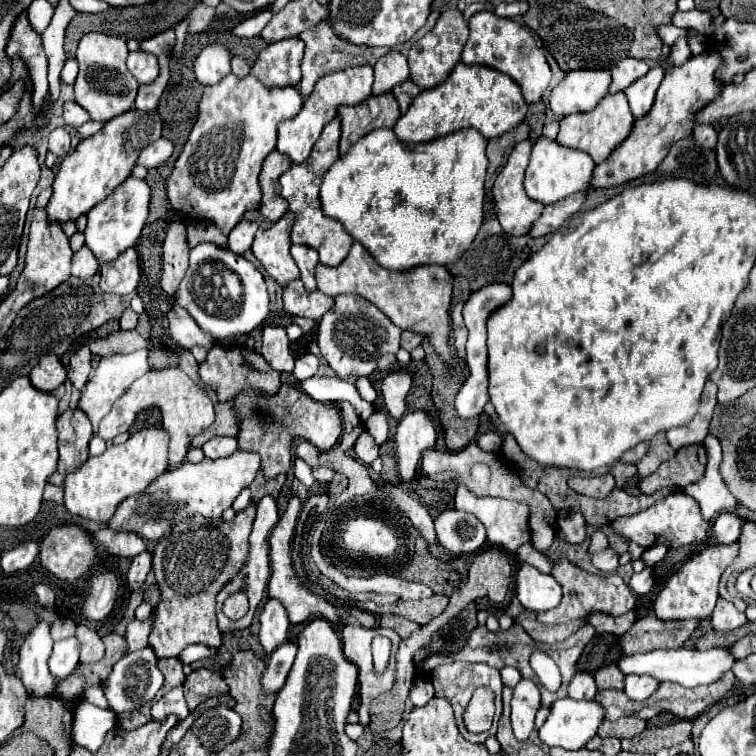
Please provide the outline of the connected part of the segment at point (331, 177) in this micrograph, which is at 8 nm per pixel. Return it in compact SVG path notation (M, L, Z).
M468 128L468 130L460 130L460 132L452 132L444 138L436 138L432 142L424 142L424 144L406 144L402 140L396 138L394 130L374 130L372 134L366 134L364 138L360 138L360 142L356 142L356 146L352 146L344 156L340 156L330 170L324 174L322 184L320 184L320 204L322 204L322 214L326 218L336 218L344 224L346 232L358 240L374 258L380 266L388 268L388 270L396 270L396 272L404 272L422 264L454 264L456 260L460 260L460 256L470 248L470 244L474 242L482 220L484 220L484 178L486 178L486 166L488 166L488 158L486 158L486 138Z

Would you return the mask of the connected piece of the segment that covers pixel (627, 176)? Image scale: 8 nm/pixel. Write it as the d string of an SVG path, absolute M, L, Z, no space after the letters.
M706 52L700 56L692 56L682 66L670 68L658 88L652 110L644 118L634 120L632 134L624 138L624 142L620 142L620 146L612 150L610 158L600 162L592 172L592 188L620 186L628 180L654 172L664 160L664 156L668 154L670 146L676 140L692 134L694 116L720 94L722 88L714 78L718 66L720 66L720 56L714 52Z

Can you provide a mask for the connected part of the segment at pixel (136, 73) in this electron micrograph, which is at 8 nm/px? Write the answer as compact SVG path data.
M136 50L128 54L128 70L140 84L150 84L158 76L158 60L154 54L148 54L144 50Z

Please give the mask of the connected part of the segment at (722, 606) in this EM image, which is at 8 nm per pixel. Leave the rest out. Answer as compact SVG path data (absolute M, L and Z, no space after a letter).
M720 598L712 616L710 616L710 622L712 622L714 630L728 632L728 630L736 630L736 628L744 626L748 622L748 618L746 618L744 612L738 612L732 602Z

